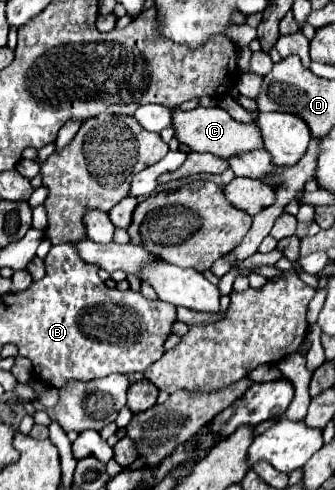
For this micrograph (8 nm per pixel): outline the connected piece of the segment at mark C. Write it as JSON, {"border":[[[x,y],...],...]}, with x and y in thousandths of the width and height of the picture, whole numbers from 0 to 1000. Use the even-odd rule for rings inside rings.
{"border":[[[588,216],[582,224],[516,224],[510,257],[522,265],[522,282],[564,298],[570,310],[624,310],[654,322],[684,322],[684,314],[719,314],[725,306],[779,306],[773,298],[773,261],[761,253],[701,249],[672,224],[630,216]]]}

